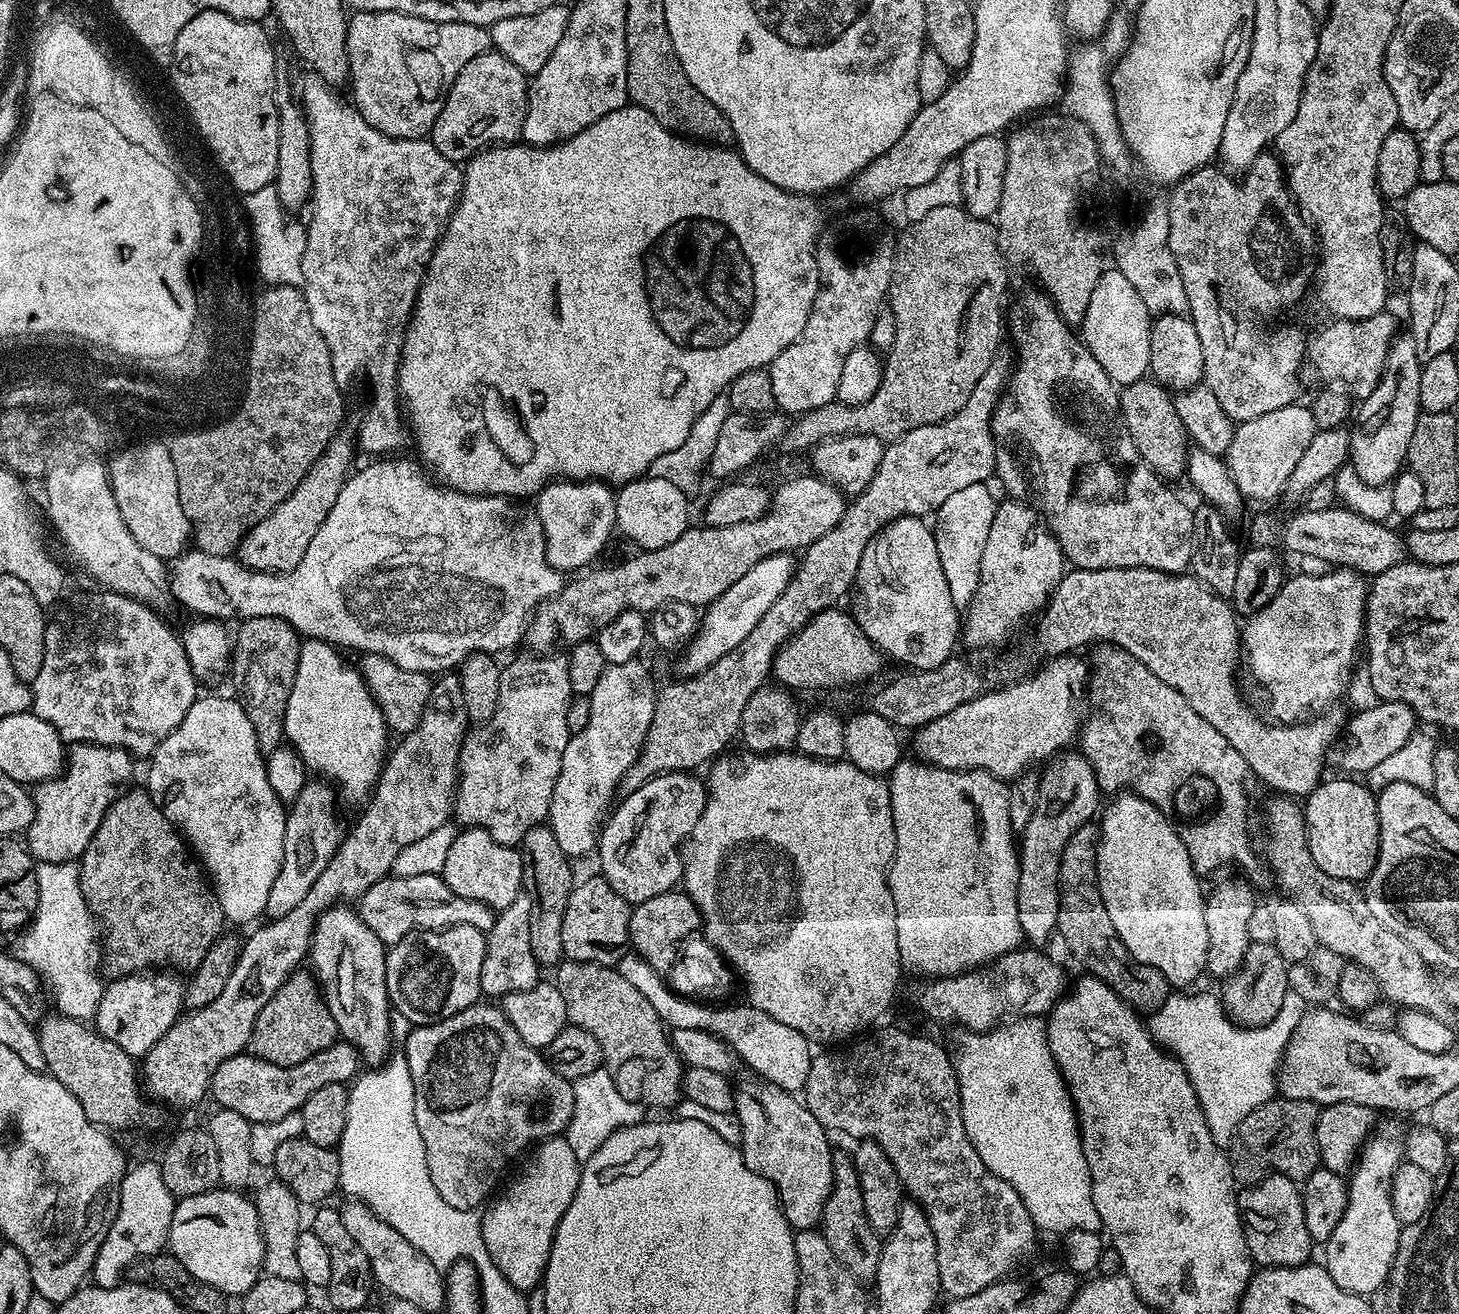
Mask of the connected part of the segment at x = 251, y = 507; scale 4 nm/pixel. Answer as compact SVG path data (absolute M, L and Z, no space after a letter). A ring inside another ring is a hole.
M274 284L259 295L266 300L266 308L260 304L256 312L251 387L243 412L216 432L206 431L186 438L180 434L168 444L170 458L174 458L174 474L178 474L178 502L182 502L182 510L192 527L191 539L199 551L215 556L235 553L240 539L296 489L344 420L345 393L334 378L326 338L322 338L318 326L314 326L314 318L310 318L310 306L306 306L303 291ZM264 310L268 310L268 330L262 326L262 318L266 318Z

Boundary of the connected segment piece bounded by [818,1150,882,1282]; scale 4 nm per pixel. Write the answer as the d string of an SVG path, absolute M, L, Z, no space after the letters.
M847 1151L832 1153L832 1189L826 1198L824 1213L818 1225L826 1242L830 1242L830 1250L834 1250L834 1258L842 1262L861 1282L875 1281L882 1237L870 1226L870 1218L866 1218L866 1205L862 1203L862 1186L858 1186L858 1170L854 1170L854 1162Z

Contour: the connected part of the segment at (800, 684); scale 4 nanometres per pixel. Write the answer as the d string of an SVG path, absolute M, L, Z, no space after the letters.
M837 606L828 608L825 612L819 612L817 616L813 616L808 621L806 627L801 628L776 653L776 658L772 661L771 675L777 676L780 679L777 681L783 687L789 690L797 690L796 688L848 688L851 684L860 684L863 680L868 680L871 676L879 674L882 652L862 632L856 624L854 616L847 611L844 613L842 609L843 607Z

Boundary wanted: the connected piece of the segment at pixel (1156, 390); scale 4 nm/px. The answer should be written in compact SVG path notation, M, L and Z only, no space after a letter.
M1143 378L1121 387L1119 393L1120 413L1130 438L1134 438L1134 446L1138 446L1138 454L1165 481L1173 482L1179 476L1181 479L1188 466L1190 441L1169 389L1155 379Z

